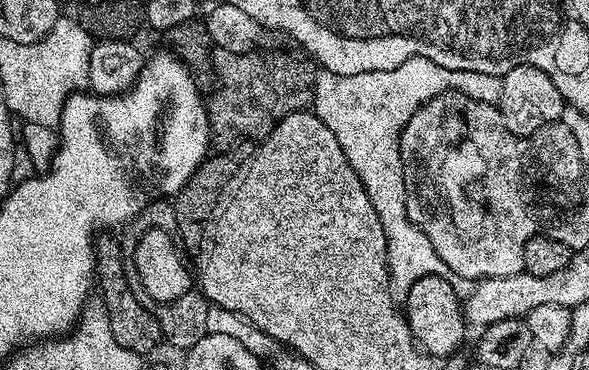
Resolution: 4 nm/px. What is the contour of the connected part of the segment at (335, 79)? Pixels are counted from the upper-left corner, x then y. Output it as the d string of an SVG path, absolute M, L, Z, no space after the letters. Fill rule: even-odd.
M422 56L410 58L394 70L378 70L345 76L323 70L316 73L316 85L313 88L312 98L316 117L326 122L330 130L334 130L334 138L338 138L338 146L342 146L342 154L346 154L346 162L354 166L354 174L358 174L366 194L370 194L370 202L374 210L386 214L389 221L393 220L393 224L386 227L386 250L390 254L388 278L393 289L400 294L407 293L408 288L414 286L414 282L418 282L420 278L427 276L449 278L450 276L446 262L438 258L438 250L430 246L430 240L426 238L426 234L422 234L422 230L408 217L406 210L408 191L404 185L404 167L400 153L400 135L406 122L410 122L410 118L414 118L414 114L426 102L430 102L435 96L440 96L444 92L460 92L463 96L469 96L487 104L499 105L502 79L494 74L473 73L470 70L441 69L433 60Z

